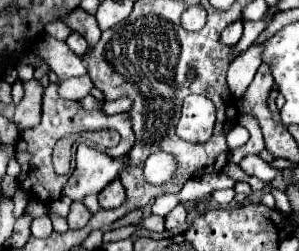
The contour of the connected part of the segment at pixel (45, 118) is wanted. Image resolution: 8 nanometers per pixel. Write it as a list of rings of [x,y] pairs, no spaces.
[[[50,83],[44,89],[42,99],[42,123],[34,129],[28,129],[20,135],[20,141],[16,143],[16,159],[22,165],[22,173],[18,179],[18,185],[30,193],[32,199],[38,199],[42,203],[56,201],[60,197],[60,191],[64,183],[68,181],[68,175],[56,175],[52,167],[52,149],[58,139],[70,135],[70,133],[82,133],[82,131],[100,131],[100,129],[116,129],[120,133],[118,143],[118,157],[124,157],[132,145],[134,145],[134,131],[130,123],[130,113],[118,113],[118,115],[104,115],[98,111],[82,111],[82,105],[78,101],[66,101],[58,95],[58,83]]]

